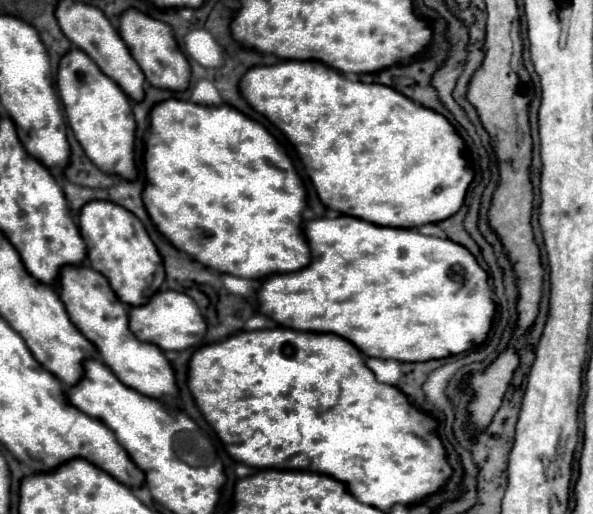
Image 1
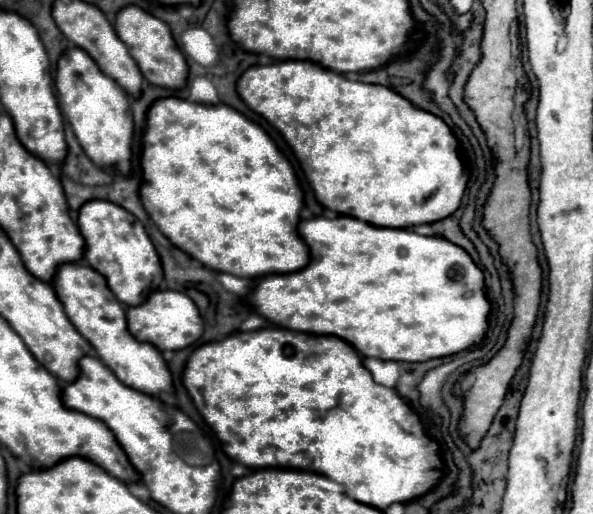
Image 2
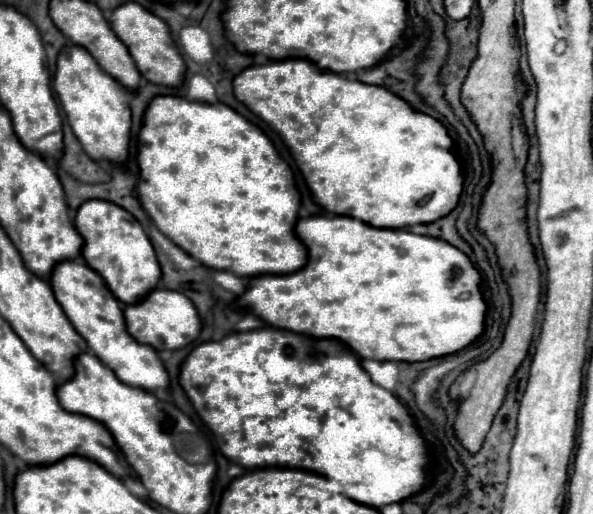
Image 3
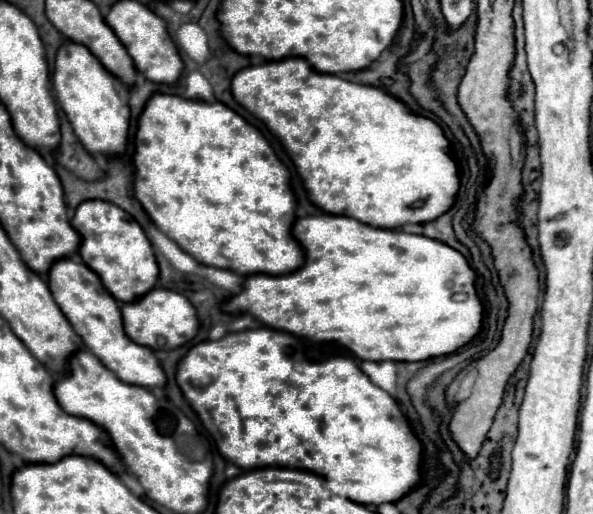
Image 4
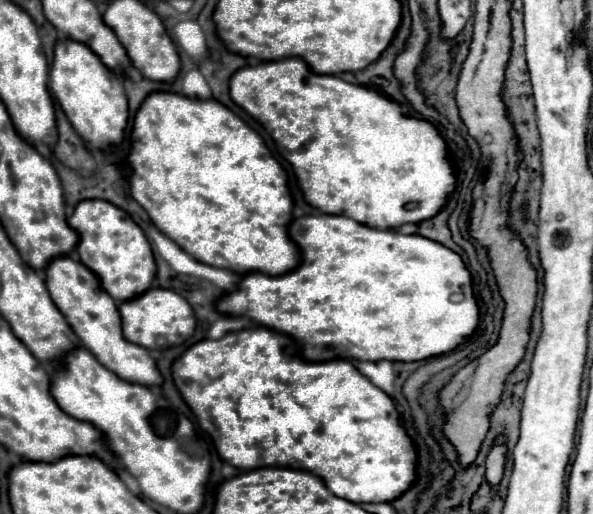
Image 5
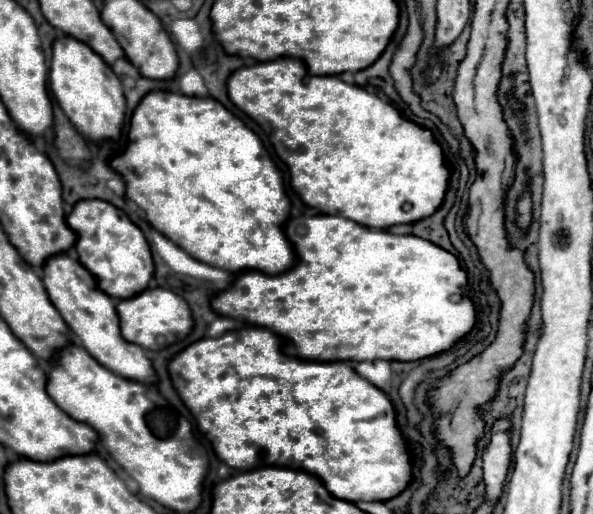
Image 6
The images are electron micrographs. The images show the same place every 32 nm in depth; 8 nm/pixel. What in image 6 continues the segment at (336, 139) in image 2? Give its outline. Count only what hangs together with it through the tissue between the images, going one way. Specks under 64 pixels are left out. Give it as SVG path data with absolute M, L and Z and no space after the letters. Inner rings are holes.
M280 58L236 70L228 78L228 96L264 128L276 154L290 166L296 192L322 214L338 214L382 230L424 220L440 208L450 182L440 142L432 130L402 118L392 104L382 102L376 94L356 84L346 84L336 75L310 74L302 60Z

